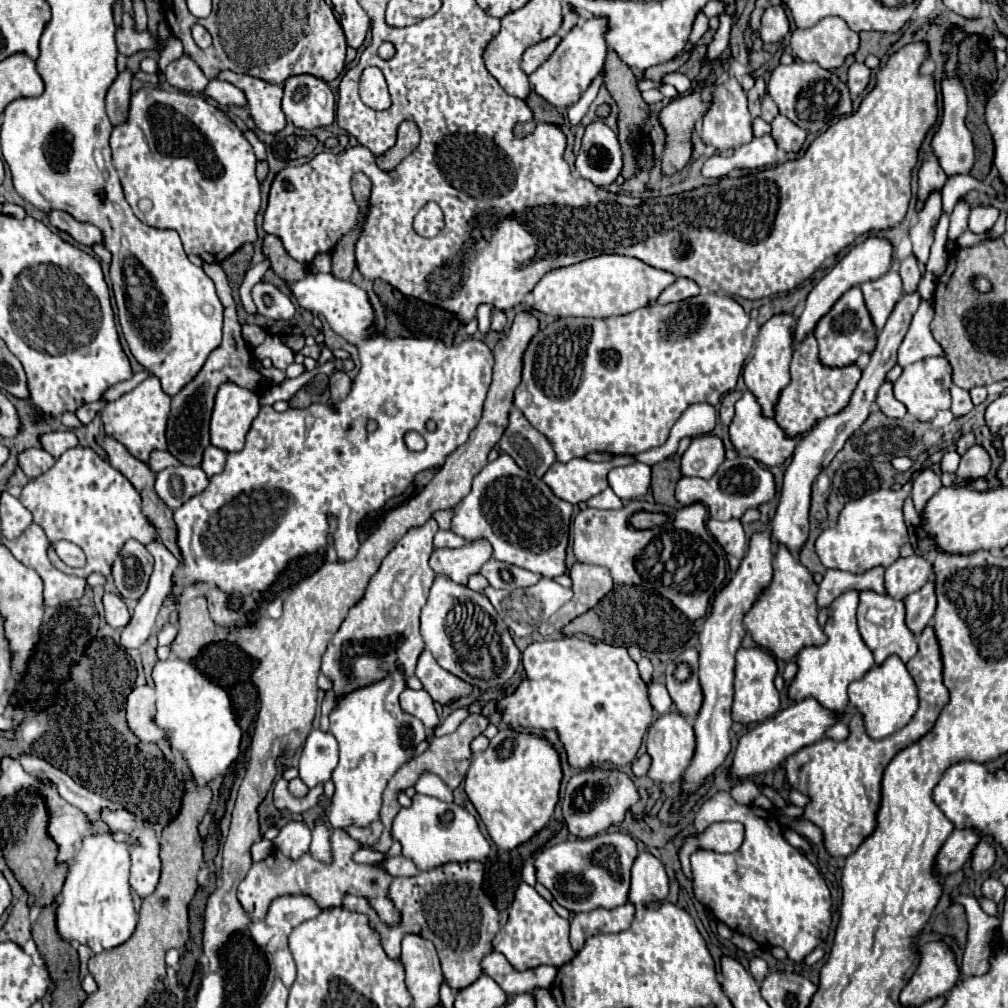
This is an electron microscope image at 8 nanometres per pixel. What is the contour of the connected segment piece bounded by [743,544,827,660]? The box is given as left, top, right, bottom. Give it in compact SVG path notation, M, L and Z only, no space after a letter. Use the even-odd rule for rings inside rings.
M779 544L773 558L773 580L761 590L751 610L745 614L745 628L751 632L753 640L771 652L775 658L793 660L801 648L821 646L827 636L817 622L817 604L815 604L817 584L811 572L791 554L791 550Z

